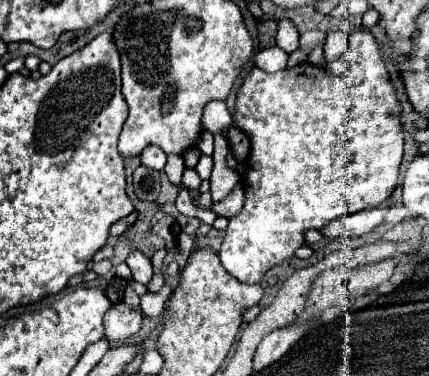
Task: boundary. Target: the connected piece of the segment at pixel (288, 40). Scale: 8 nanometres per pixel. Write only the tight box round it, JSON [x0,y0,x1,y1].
[277,17,299,53]

